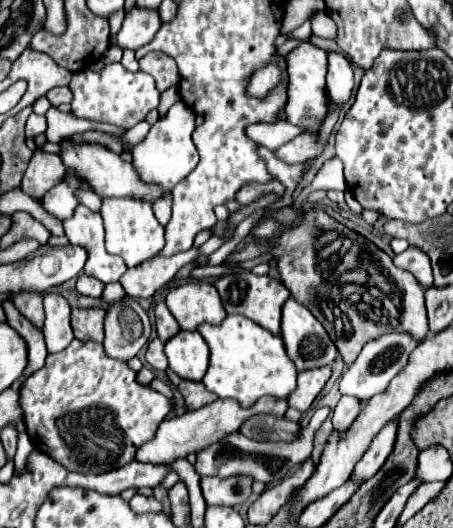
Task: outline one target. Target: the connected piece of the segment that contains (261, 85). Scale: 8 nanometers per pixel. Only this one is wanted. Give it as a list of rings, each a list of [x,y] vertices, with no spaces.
[[[269,63],[267,67],[261,67],[249,81],[247,87],[247,95],[249,97],[265,97],[269,95],[269,91],[273,91],[275,87],[279,87],[279,83],[283,81],[283,73],[279,69],[279,65]]]

